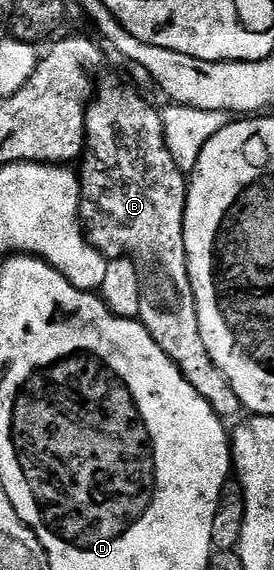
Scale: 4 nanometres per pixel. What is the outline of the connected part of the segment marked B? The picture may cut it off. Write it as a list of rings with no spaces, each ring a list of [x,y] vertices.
[[[106,84],[101,89],[97,89],[94,99],[89,105],[87,118],[84,120],[85,146],[84,155],[81,159],[78,170],[80,177],[80,222],[84,231],[84,236],[88,244],[98,250],[103,256],[109,260],[117,260],[119,258],[127,258],[131,260],[137,270],[139,278],[140,290],[140,314],[139,321],[146,326],[146,330],[154,338],[154,342],[159,348],[167,354],[168,357],[178,366],[183,377],[190,382],[190,386],[198,391],[202,398],[206,398],[208,404],[215,410],[217,416],[224,420],[230,420],[230,417],[241,413],[240,400],[234,394],[234,390],[228,384],[228,380],[222,373],[217,370],[213,364],[213,360],[206,350],[205,342],[202,341],[202,334],[198,330],[198,310],[196,309],[196,299],[193,294],[193,286],[189,278],[189,268],[186,262],[185,250],[185,234],[184,234],[184,214],[185,214],[185,198],[187,196],[187,177],[185,173],[177,166],[173,160],[173,156],[168,151],[164,143],[164,120],[163,115],[157,112],[145,101],[143,95],[140,95],[135,89],[128,90],[116,86],[114,84]]]

